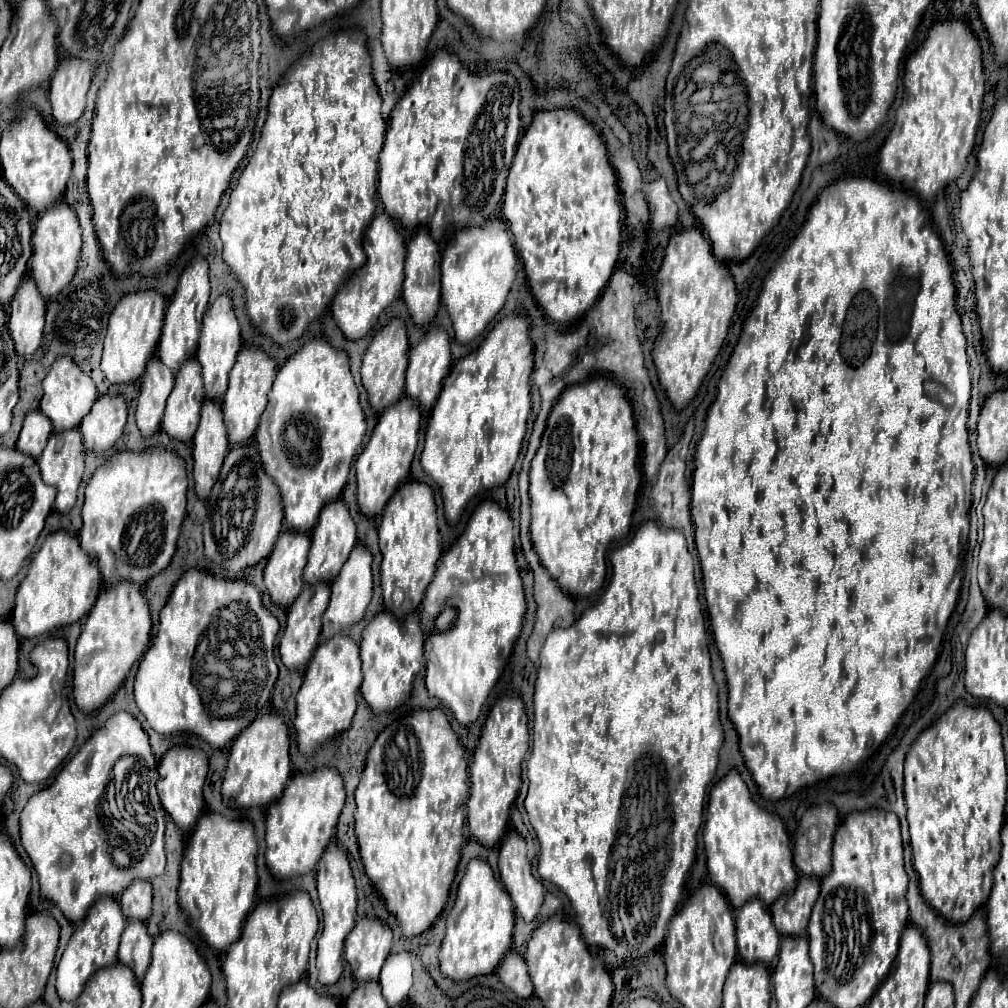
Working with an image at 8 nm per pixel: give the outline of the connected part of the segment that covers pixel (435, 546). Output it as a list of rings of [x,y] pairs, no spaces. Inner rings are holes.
[[[405,482],[399,486],[399,490],[391,496],[387,506],[381,512],[379,522],[379,550],[383,554],[381,562],[381,588],[383,588],[383,600],[385,608],[391,610],[397,618],[407,614],[409,610],[417,608],[423,600],[425,588],[429,586],[435,564],[441,556],[439,548],[439,528],[437,528],[437,508],[433,490],[423,482]],[[401,588],[405,594],[405,600],[401,608],[395,608],[391,594]]]

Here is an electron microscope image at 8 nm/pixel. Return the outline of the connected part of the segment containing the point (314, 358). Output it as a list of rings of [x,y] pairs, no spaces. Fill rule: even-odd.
[[[321,336],[311,338],[277,372],[269,392],[269,406],[255,432],[265,470],[281,490],[287,528],[309,532],[319,518],[319,510],[341,494],[365,428],[349,356],[335,350]]]

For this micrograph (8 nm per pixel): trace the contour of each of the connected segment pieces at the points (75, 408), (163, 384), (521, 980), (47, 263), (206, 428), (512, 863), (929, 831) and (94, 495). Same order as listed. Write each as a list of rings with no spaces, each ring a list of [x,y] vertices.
[[[59,356],[51,364],[51,368],[43,380],[41,410],[53,422],[55,430],[67,430],[71,426],[79,426],[79,422],[89,414],[89,410],[97,398],[99,398],[99,394],[97,394],[93,380],[87,374],[83,374],[69,356]]]
[[[155,354],[143,372],[141,394],[137,402],[137,426],[143,436],[151,436],[159,430],[165,402],[173,390],[173,372],[163,366],[161,358]]]
[[[509,950],[505,954],[501,964],[497,966],[497,974],[501,982],[507,988],[511,988],[515,994],[519,994],[521,998],[529,998],[533,994],[533,984],[527,972],[527,964],[523,956],[519,956],[515,950]]]
[[[57,200],[37,220],[35,232],[33,232],[31,272],[45,300],[51,300],[53,296],[57,296],[67,286],[67,282],[71,282],[77,270],[79,252],[81,252],[81,226],[79,226],[77,214],[65,200]]]
[[[205,398],[201,406],[201,422],[193,436],[193,476],[195,490],[201,498],[207,498],[213,484],[217,482],[227,450],[229,442],[223,424],[221,404],[213,398]]]
[[[509,830],[499,848],[499,876],[509,892],[515,912],[531,922],[543,904],[543,886],[531,874],[527,842],[517,830]]]
[[[957,700],[941,718],[937,718],[929,728],[925,728],[915,742],[911,744],[907,756],[905,756],[905,804],[907,804],[907,820],[909,820],[909,832],[911,832],[911,846],[913,846],[913,866],[919,874],[921,894],[927,898],[927,902],[947,920],[953,922],[965,922],[975,908],[979,908],[987,894],[991,892],[991,878],[995,870],[995,862],[999,862],[999,830],[1003,826],[1003,810],[1005,810],[1005,790],[1007,790],[1007,768],[1005,768],[1005,752],[1003,752],[1003,736],[999,722],[985,712],[984,708],[967,705],[963,700]]]
[[[163,446],[147,448],[141,452],[133,450],[117,452],[101,468],[97,468],[87,482],[81,512],[83,528],[79,532],[79,542],[85,552],[99,560],[99,570],[107,584],[115,584],[117,580],[129,580],[141,586],[169,564],[179,538],[185,506],[187,506],[187,472],[185,462],[177,456],[177,452],[167,450]]]

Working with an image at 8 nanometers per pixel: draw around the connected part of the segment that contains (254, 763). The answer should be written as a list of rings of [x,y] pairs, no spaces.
[[[271,710],[257,716],[241,734],[233,740],[229,750],[227,774],[223,780],[223,798],[237,808],[261,808],[275,802],[291,778],[289,762],[289,714]]]

